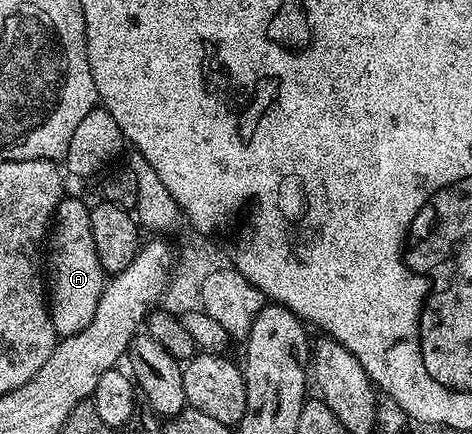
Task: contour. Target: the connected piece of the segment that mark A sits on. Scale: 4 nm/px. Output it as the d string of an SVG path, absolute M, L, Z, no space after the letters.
M64 196L55 209L53 225L49 230L49 246L51 242L51 255L45 258L45 278L49 283L49 309L53 328L59 338L68 338L81 328L89 325L93 315L97 313L97 304L101 300L101 292L105 285L105 275L101 268L101 260L97 260L97 248L93 244L93 224L91 223L91 211L88 203L83 203L79 198Z

